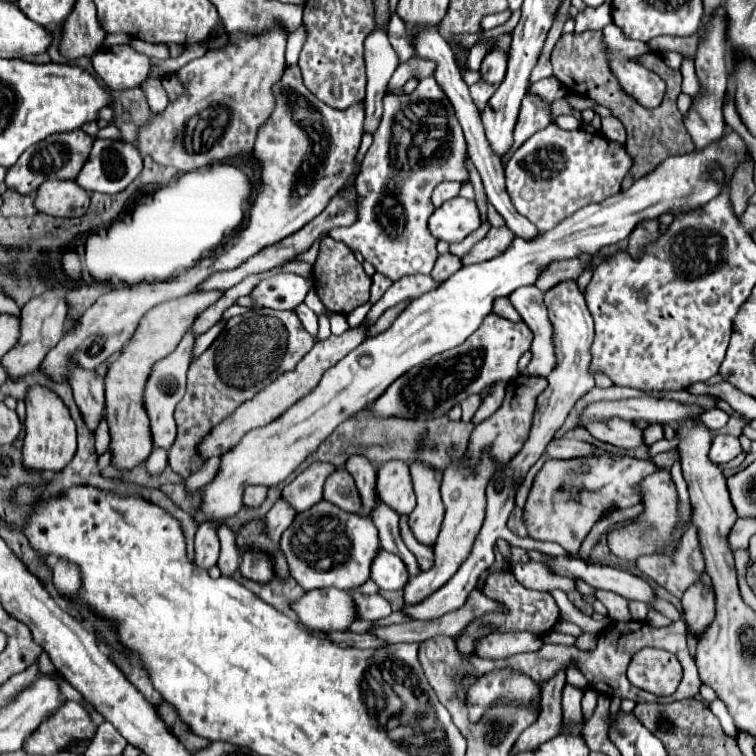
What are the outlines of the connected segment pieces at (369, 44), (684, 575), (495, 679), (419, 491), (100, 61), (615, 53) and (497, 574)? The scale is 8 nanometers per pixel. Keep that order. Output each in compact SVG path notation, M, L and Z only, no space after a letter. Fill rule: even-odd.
M375 31L365 39L365 63L367 63L367 97L365 97L365 125L363 133L375 133L383 113L385 83L389 83L393 71L399 65L399 57L389 45L385 31Z
M687 527L677 551L671 555L643 555L637 559L637 567L659 587L665 587L671 595L681 599L683 593L701 579L705 569L695 527Z
M493 671L485 677L479 677L467 691L469 719L479 721L485 709L489 709L497 699L517 699L519 703L539 703L541 689L521 673Z
M421 461L411 463L411 479L417 507L409 513L409 527L419 543L433 545L441 529L441 519L445 515L445 507L439 495L441 481L437 479L437 473Z
M117 45L93 55L93 67L107 87L131 89L145 81L151 61L147 55L137 53L129 45Z
M613 23L607 25L607 27L603 27L601 33L603 33L603 47L605 47L605 53L607 53L609 69L615 75L615 79L619 81L621 89L629 97L633 97L635 101L639 101L643 107L647 107L647 109L659 107L661 101L663 101L663 95L665 95L665 83L663 83L663 79L657 73L653 73L653 71L649 71L649 69L645 69L643 65L637 63L639 57L651 53L653 49L647 43L643 43L643 41L621 39L621 31L617 31L617 27L613 27Z
M489 571L483 587L481 587L483 595L487 595L489 599L497 601L501 607L497 611L491 611L491 613L485 613L483 617L471 621L463 631L461 635L457 637L455 645L457 645L457 651L461 655L475 655L475 645L479 639L483 639L485 635L489 633L517 633L517 631L531 631L535 635L545 635L549 633L555 623L559 621L559 607L555 605L553 597L549 593L543 593L543 591L531 591L531 589L525 589L511 573L507 571Z

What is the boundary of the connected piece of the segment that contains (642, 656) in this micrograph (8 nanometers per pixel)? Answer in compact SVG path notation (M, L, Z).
M645 647L633 655L627 679L655 695L671 695L681 681L681 665L674 654Z

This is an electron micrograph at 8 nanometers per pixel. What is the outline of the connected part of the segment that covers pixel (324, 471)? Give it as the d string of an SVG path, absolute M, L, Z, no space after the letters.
M313 463L303 473L299 473L289 485L283 487L281 499L287 501L297 513L307 511L323 499L323 483L333 473L335 467L329 463Z

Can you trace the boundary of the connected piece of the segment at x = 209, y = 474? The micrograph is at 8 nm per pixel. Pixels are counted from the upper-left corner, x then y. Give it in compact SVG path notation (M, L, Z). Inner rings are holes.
M220 456L212 457L203 465L202 468L192 474L186 480L187 491L190 493L195 493L193 490L197 491L199 488L202 488L209 483L219 468L220 460Z

